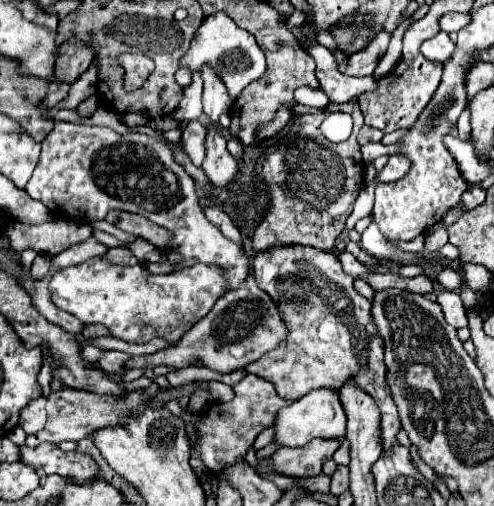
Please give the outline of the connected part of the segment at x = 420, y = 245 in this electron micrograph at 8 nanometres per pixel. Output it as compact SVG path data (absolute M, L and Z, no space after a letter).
M428 233L416 237L416 241L410 241L410 243L394 243L394 245L400 247L400 249L404 249L404 251L420 251L422 253L426 249L426 239L428 239Z

